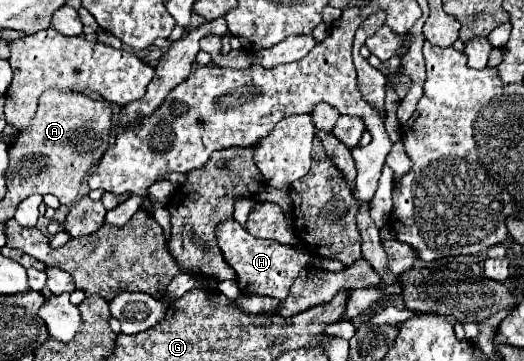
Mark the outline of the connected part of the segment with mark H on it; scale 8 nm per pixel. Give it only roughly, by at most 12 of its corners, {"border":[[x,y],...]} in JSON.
{"border":[[236,220],[216,238],[242,294],[284,300],[310,254]]}

